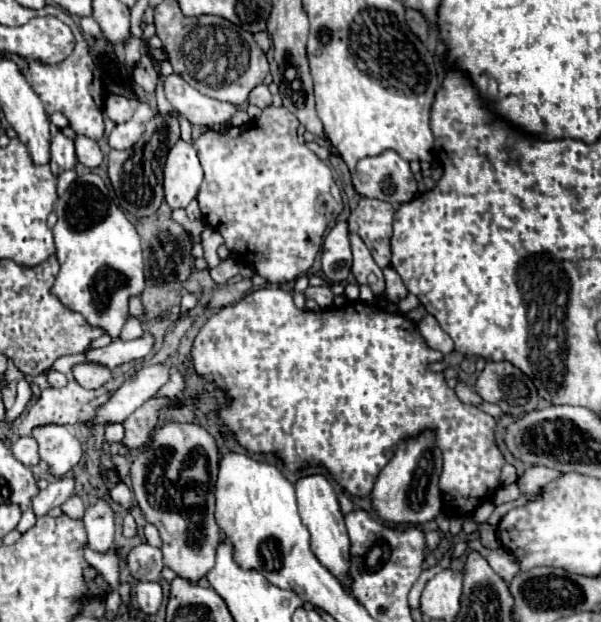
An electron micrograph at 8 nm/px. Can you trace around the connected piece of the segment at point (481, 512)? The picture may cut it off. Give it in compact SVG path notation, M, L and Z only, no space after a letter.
M490 500L484 501L477 509L475 510L473 519L478 523L483 523L488 520L489 516L492 514L495 506L494 503Z

